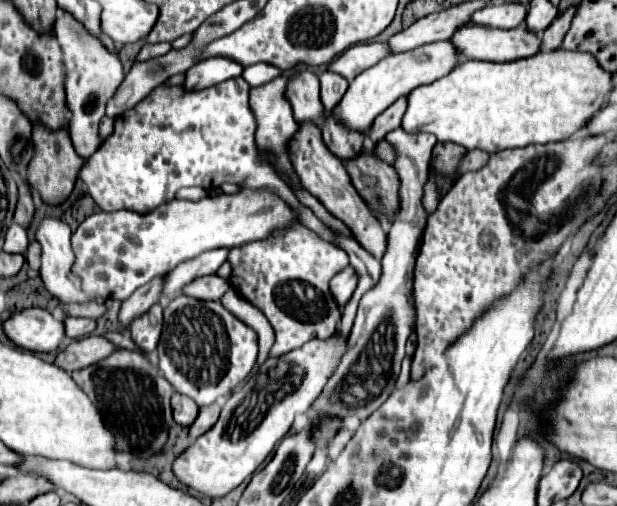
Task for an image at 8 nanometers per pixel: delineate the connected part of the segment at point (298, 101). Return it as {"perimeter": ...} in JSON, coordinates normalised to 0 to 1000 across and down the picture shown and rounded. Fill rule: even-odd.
{"perimeter":[[[491,138],[468,154],[465,162],[465,198],[472,202],[475,229],[481,241],[520,237],[527,213],[517,194],[517,154],[514,146]]]}

